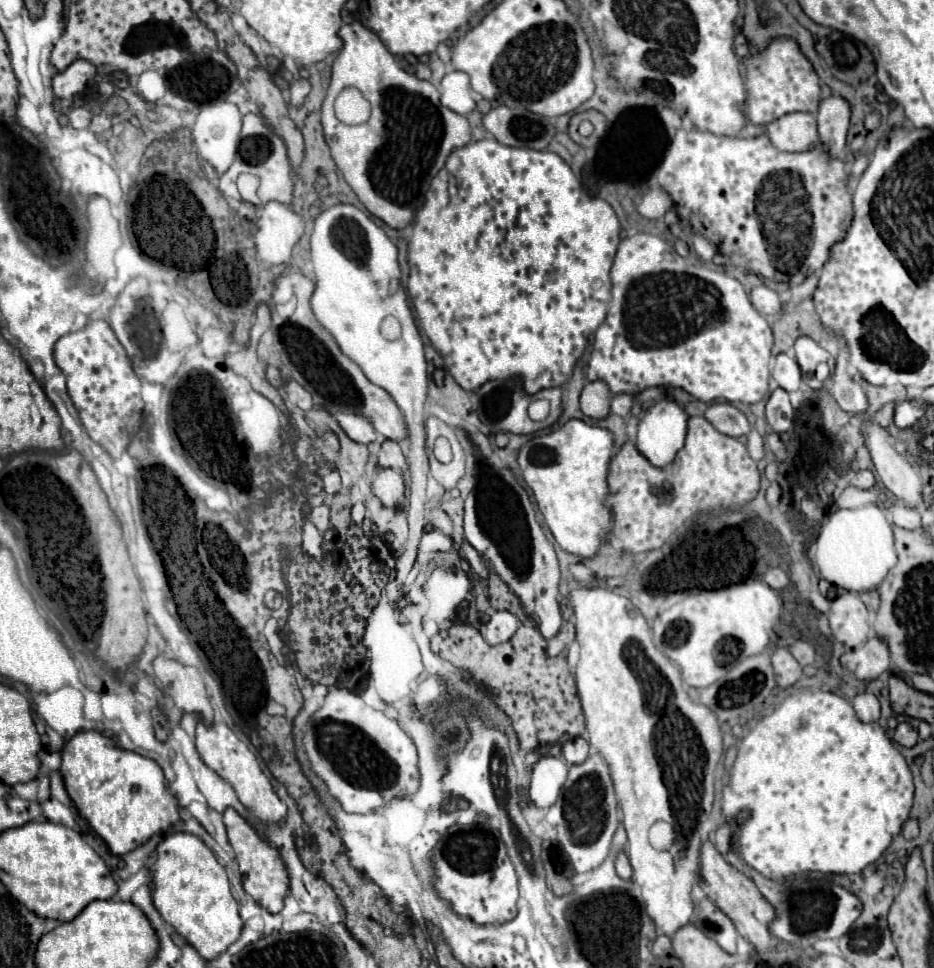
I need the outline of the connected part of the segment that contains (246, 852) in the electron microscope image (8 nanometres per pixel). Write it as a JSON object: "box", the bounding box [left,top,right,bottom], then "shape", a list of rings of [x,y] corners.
{"box":[223,808,287,914],"shape":[[[227,808],[223,812],[223,824],[227,830],[229,844],[233,846],[235,858],[239,862],[239,870],[243,874],[245,892],[267,912],[271,914],[281,912],[283,898],[287,894],[287,872],[283,872],[283,860],[279,860],[279,852],[273,846],[269,846],[265,840],[261,840],[259,834],[233,808]]]}

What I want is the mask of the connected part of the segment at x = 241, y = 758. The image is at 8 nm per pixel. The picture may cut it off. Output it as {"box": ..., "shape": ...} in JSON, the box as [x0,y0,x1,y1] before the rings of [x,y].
{"box":[195,722,287,824],"shape":[[[215,722],[211,726],[207,724],[197,724],[197,734],[195,734],[195,744],[201,760],[217,772],[225,782],[229,782],[241,800],[241,804],[263,824],[281,824],[287,816],[287,806],[279,796],[275,794],[269,778],[261,772],[257,756],[247,748],[245,742],[241,742],[223,722]]]}

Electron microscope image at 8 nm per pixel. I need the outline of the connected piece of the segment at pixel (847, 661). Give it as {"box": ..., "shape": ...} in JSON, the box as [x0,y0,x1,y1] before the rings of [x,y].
{"box":[841,638,891,682],"shape":[[[871,638],[863,646],[863,650],[849,650],[841,656],[841,666],[853,672],[857,680],[865,680],[865,682],[871,682],[879,678],[883,672],[887,672],[889,662],[891,658],[887,646],[879,638]]]}

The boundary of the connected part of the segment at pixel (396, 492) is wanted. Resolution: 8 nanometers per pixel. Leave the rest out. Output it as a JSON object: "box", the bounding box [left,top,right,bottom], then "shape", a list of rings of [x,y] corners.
{"box":[373,468,405,508],"shape":[[[377,468],[373,480],[373,492],[383,502],[383,506],[393,508],[399,500],[403,500],[403,492],[405,492],[403,476],[391,468]]]}

